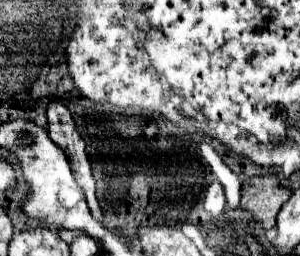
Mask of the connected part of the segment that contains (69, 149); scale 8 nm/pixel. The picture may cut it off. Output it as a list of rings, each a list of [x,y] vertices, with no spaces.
[[[59,102],[49,104],[47,120],[49,120],[49,126],[47,126],[49,138],[69,158],[73,176],[75,176],[77,184],[83,188],[83,192],[87,196],[87,204],[91,208],[91,214],[95,214],[95,218],[99,218],[99,222],[105,224],[101,206],[95,198],[95,180],[91,176],[91,164],[89,164],[89,158],[87,158],[87,152],[85,152],[85,142],[83,142],[81,134],[77,132],[77,124],[73,122],[69,110]]]

